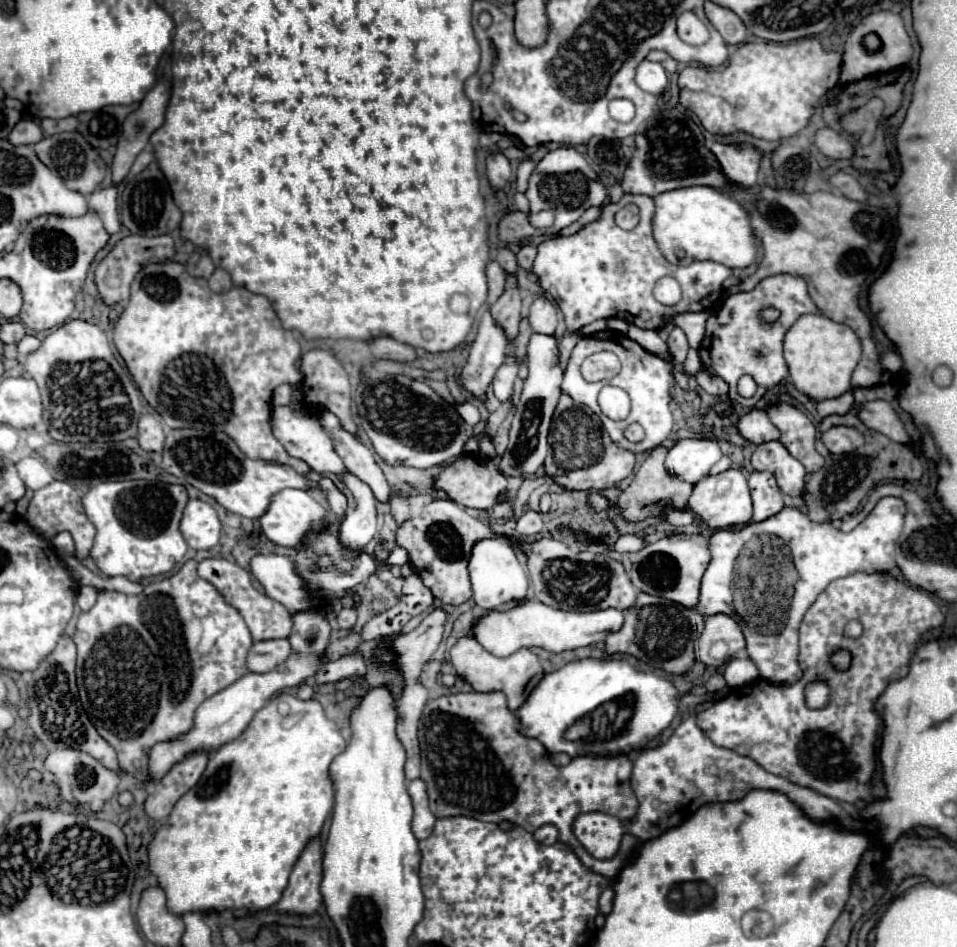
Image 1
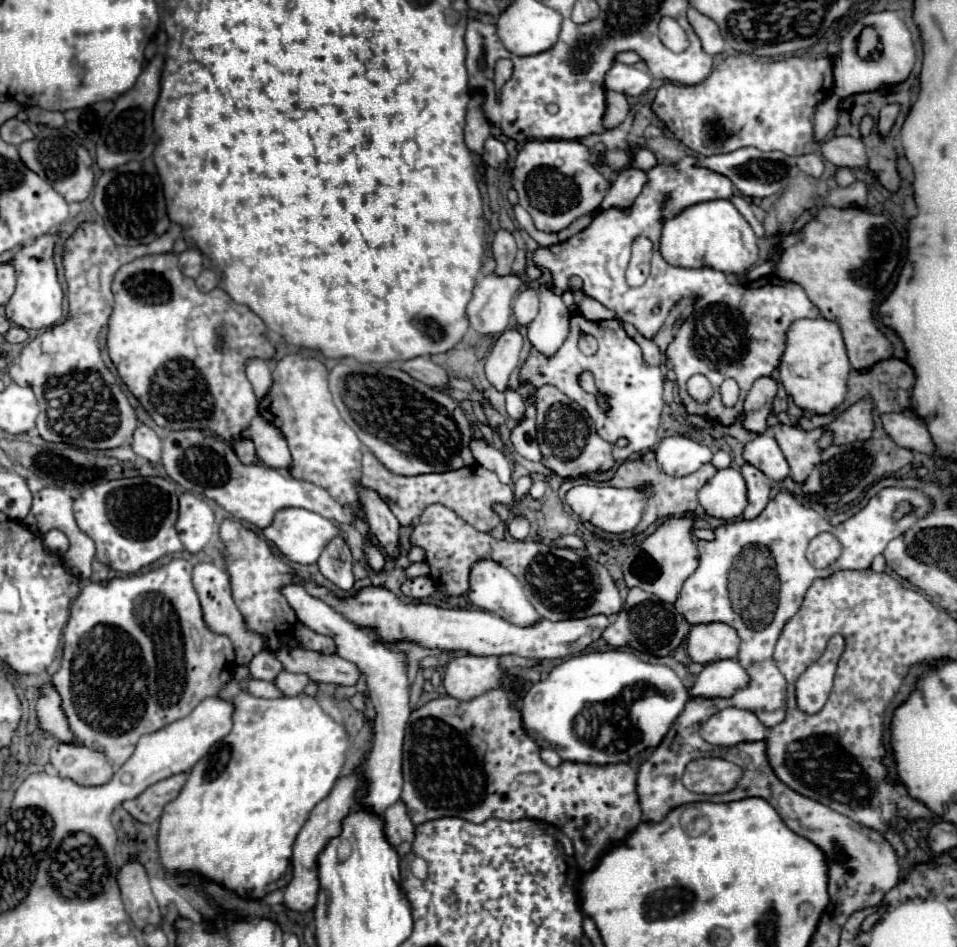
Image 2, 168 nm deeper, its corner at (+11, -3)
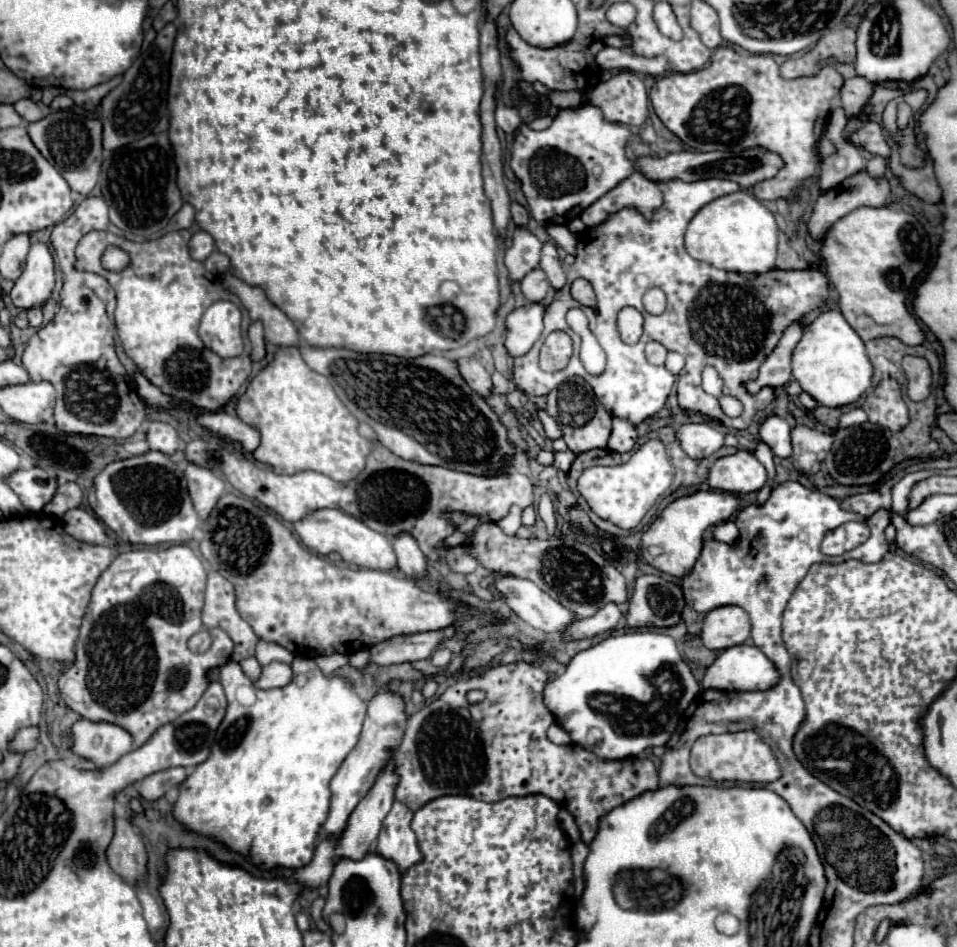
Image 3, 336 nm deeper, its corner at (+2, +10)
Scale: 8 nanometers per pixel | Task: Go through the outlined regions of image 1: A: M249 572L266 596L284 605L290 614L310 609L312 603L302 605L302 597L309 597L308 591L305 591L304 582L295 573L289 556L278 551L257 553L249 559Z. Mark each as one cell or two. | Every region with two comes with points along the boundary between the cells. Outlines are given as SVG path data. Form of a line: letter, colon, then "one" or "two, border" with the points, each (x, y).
A: one

